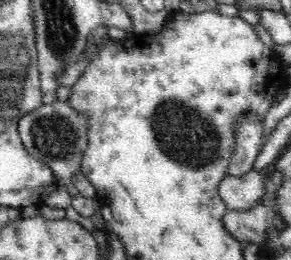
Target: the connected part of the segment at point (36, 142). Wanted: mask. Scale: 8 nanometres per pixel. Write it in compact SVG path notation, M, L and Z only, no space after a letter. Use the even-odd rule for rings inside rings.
M69 101L42 103L39 108L25 114L19 120L19 135L24 148L42 164L49 165L59 184L70 182L75 174L81 173L83 154L89 145L89 115L73 109Z

